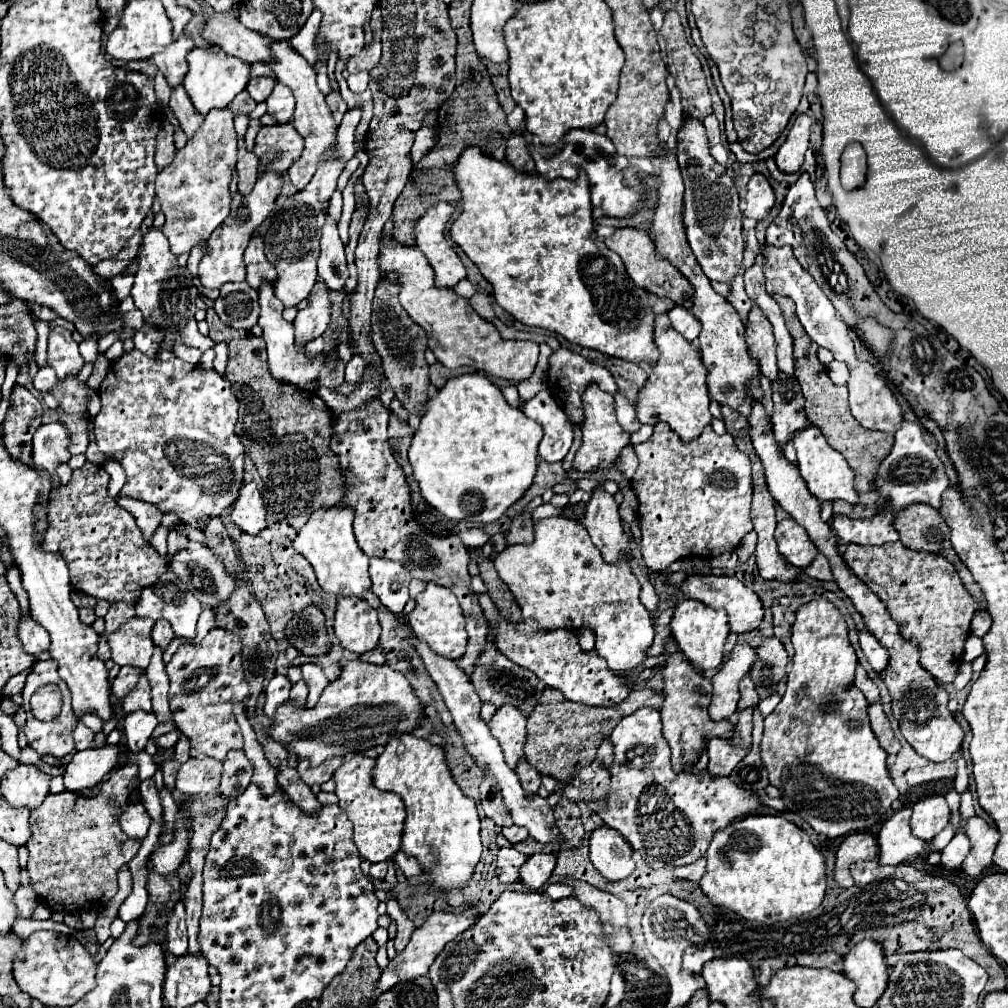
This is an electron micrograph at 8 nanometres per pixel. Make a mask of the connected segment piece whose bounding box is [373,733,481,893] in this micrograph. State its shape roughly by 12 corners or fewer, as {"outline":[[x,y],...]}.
{"outline":[[411,733],[373,783],[403,799],[401,851],[431,891],[465,889],[481,859],[475,801],[443,749]]}

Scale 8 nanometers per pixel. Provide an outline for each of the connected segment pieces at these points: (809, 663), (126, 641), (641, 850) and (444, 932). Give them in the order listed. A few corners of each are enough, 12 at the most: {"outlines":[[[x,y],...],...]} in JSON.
{"outlines":[[[831,601],[797,609],[761,759],[829,839],[899,791]],[[131,617],[107,637],[111,659],[145,669],[153,623]],[[653,707],[611,733],[599,817],[653,869],[689,865],[763,807],[671,765]],[[475,911],[433,913],[389,961],[377,995],[427,975],[449,941],[477,921]]]}

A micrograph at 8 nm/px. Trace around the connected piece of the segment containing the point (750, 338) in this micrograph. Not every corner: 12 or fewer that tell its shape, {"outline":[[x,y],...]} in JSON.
{"outline":[[753,305],[745,341],[765,377],[779,377],[769,319]]}

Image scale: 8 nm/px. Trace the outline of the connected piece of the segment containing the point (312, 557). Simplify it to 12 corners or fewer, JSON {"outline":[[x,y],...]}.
{"outline":[[349,507],[317,509],[293,547],[323,591],[363,599],[369,557]]}

